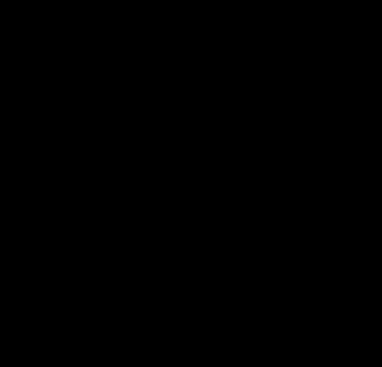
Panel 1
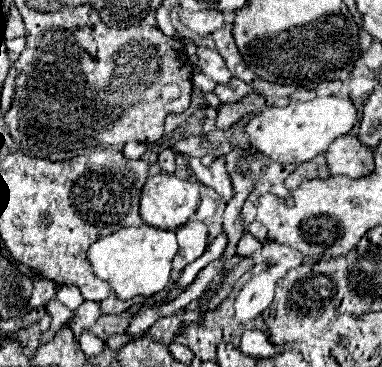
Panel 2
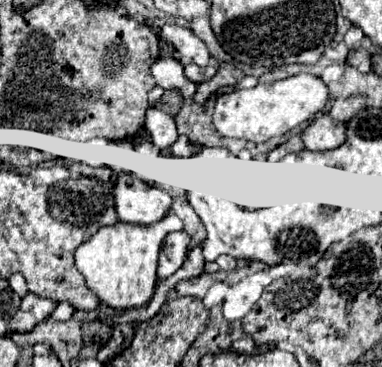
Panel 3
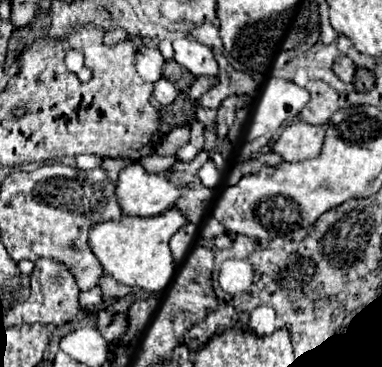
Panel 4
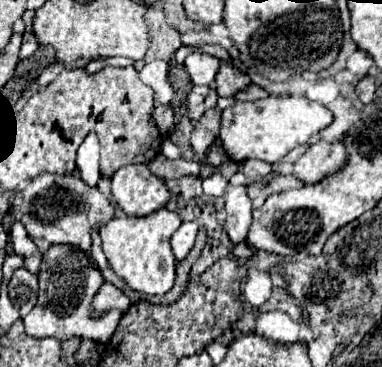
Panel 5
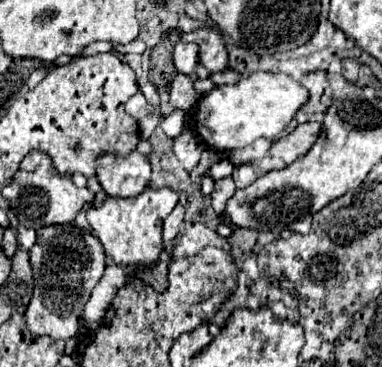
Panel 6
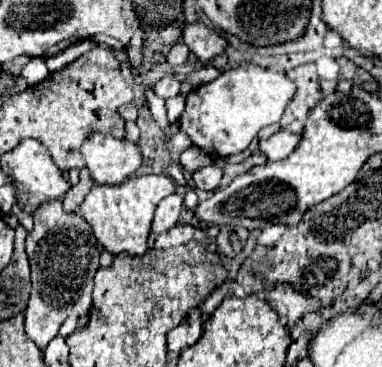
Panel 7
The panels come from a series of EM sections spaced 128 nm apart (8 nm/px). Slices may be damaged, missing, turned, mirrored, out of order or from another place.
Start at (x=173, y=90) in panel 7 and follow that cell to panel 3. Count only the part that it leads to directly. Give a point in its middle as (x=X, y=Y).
(x=197, y=74)

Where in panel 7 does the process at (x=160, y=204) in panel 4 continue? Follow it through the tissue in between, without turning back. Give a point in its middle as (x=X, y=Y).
(x=110, y=160)

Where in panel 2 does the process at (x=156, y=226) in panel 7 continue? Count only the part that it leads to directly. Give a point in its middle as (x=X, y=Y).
(x=192, y=241)

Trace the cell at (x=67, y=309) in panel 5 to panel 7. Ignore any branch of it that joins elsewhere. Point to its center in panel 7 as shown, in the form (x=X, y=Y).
(x=64, y=254)

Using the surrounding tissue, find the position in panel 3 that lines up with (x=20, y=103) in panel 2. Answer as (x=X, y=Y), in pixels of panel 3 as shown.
(x=0, y=100)

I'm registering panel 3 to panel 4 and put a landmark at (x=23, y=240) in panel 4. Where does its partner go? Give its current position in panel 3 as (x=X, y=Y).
(x=17, y=248)

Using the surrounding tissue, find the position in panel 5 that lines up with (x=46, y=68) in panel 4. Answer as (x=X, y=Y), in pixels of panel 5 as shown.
(x=56, y=77)

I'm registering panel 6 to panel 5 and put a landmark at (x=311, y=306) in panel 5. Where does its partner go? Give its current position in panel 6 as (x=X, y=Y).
(x=304, y=290)

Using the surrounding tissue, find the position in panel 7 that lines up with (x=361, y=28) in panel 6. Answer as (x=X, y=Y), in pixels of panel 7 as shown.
(x=359, y=31)

